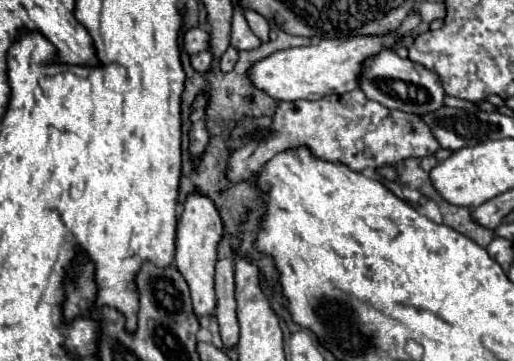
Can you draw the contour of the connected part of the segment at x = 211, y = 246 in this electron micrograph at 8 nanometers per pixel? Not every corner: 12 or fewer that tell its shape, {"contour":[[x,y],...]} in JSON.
{"contour":[[186,195],[174,265],[194,313],[216,309],[214,265],[224,233],[206,195]]}

